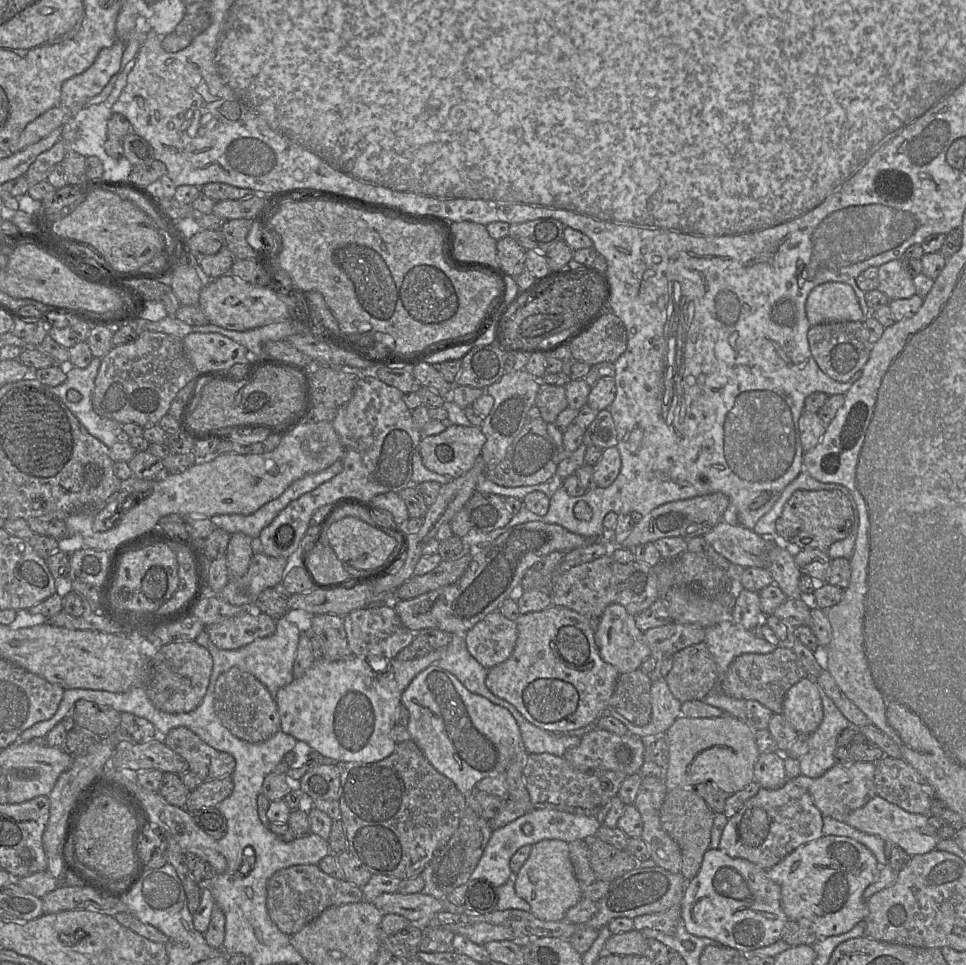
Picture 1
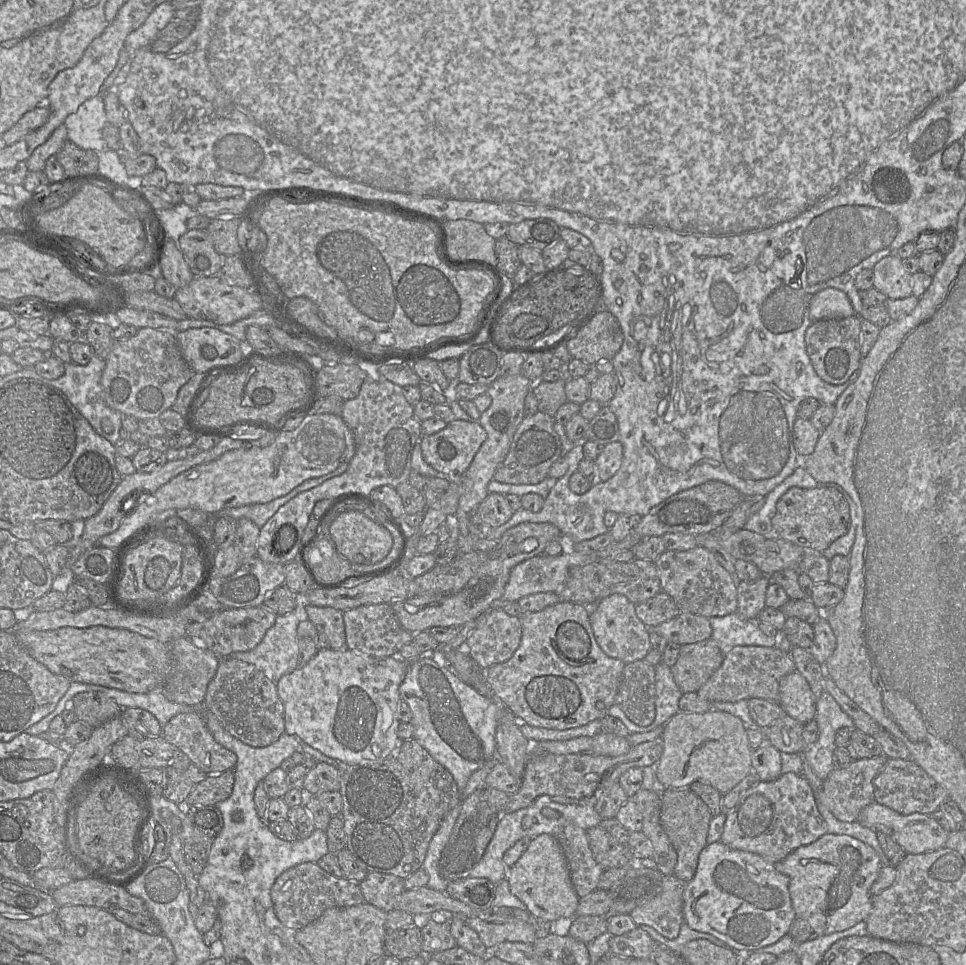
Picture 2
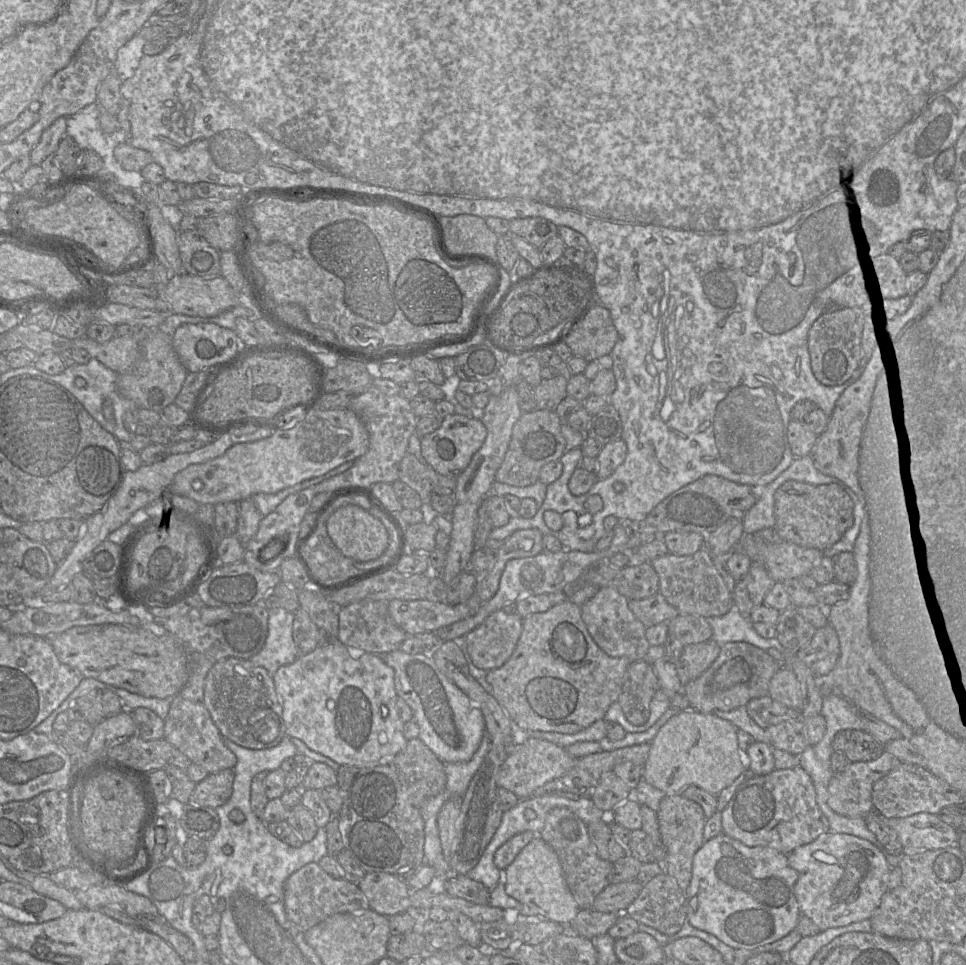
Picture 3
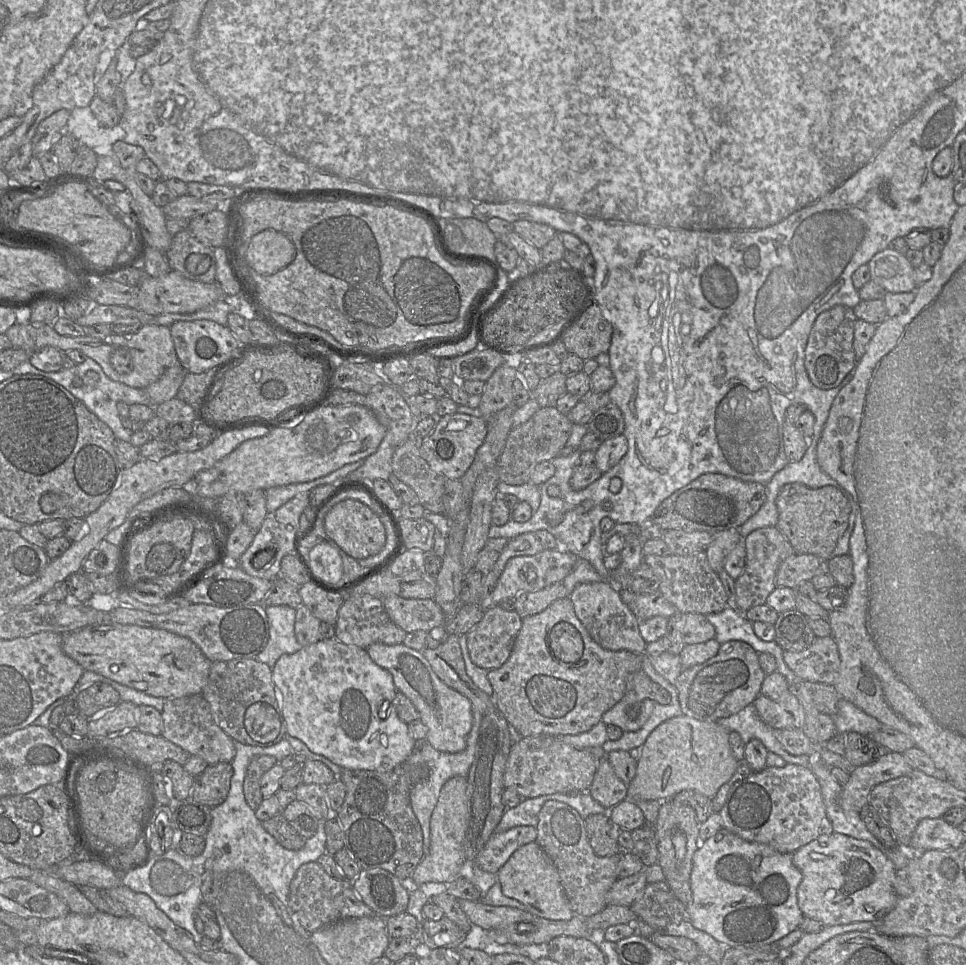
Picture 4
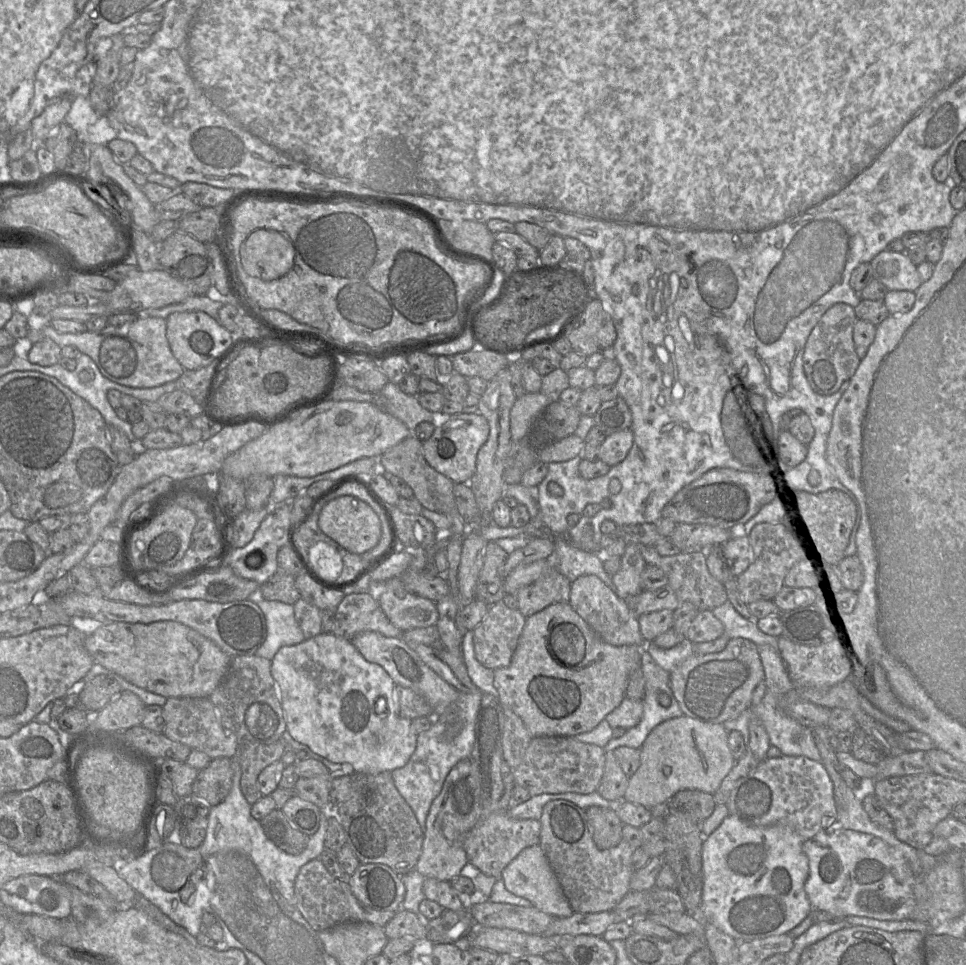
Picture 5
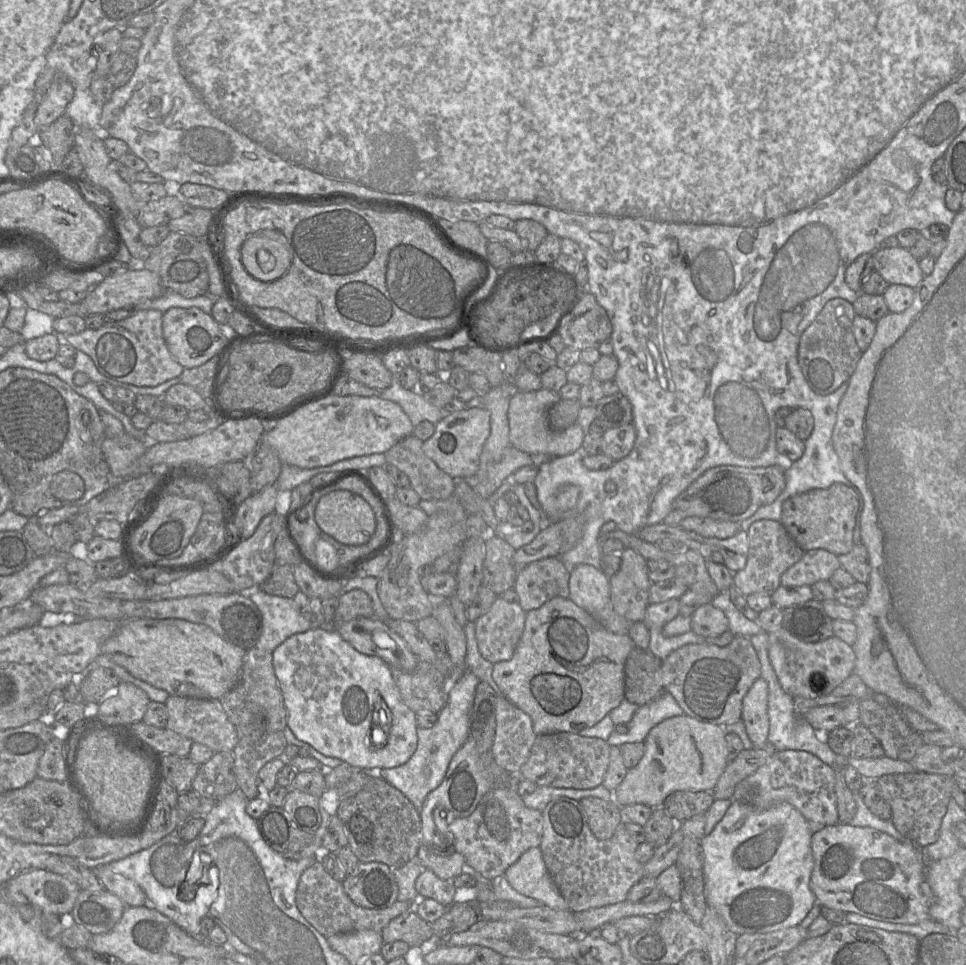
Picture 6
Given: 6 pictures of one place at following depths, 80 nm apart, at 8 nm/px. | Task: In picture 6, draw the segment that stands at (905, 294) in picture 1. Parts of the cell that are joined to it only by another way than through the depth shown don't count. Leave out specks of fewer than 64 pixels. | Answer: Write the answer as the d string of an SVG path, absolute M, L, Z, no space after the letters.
M902 247L877 249L873 253L873 268L889 284L907 285L913 289L924 278L919 260Z

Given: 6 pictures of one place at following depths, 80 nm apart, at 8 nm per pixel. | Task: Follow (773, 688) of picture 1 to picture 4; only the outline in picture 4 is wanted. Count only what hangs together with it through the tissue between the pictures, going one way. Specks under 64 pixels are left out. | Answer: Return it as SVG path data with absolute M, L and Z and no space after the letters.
M732 640L722 644L718 653L706 662L683 669L674 685L683 715L716 722L752 704L761 694L765 677L759 653L744 641Z

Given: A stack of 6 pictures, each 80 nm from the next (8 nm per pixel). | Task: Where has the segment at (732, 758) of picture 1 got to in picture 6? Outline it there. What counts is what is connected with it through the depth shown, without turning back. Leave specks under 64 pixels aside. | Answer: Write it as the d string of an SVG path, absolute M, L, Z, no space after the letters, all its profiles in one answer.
M685 714L668 718L654 726L644 740L644 754L613 791L620 807L644 804L661 807L665 798L677 791L709 791L715 787L727 760L726 734L720 725L703 723Z

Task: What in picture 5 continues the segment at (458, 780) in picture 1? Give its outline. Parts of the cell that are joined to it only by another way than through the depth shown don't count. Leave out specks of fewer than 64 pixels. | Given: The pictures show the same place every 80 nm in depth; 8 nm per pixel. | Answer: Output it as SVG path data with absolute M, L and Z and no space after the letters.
M366 631L354 636L351 642L367 661L382 666L397 686L410 688L423 697L431 706L434 717L444 714L458 699L460 692L426 665L402 637L386 637L379 632Z

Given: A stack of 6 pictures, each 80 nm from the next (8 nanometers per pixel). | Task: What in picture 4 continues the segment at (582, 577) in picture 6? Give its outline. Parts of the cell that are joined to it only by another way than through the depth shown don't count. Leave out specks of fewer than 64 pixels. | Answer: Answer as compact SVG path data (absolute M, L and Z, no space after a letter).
M604 580L578 585L570 594L575 613L592 638L603 648L611 651L630 651L646 654L647 642L640 633L640 620L623 601L620 591L611 581Z

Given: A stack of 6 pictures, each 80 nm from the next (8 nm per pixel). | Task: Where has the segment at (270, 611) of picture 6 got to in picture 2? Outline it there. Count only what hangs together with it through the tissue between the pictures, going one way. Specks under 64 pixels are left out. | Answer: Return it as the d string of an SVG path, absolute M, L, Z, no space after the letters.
M294 613L277 615L274 625L255 648L220 658L236 658L252 664L272 683L276 683L282 676L297 669L298 624Z

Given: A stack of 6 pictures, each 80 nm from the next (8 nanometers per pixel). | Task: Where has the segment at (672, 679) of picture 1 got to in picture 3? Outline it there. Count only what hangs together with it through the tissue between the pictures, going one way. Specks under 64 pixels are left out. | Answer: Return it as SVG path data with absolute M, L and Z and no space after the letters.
M713 639L687 644L675 663L678 678L684 686L699 677L715 661L721 647Z

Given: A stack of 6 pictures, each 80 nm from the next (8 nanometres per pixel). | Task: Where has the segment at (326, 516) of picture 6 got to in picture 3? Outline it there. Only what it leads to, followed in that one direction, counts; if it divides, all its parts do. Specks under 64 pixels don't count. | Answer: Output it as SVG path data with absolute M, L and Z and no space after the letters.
M342 505L327 521L328 536L352 564L368 563L380 557L388 548L389 534L380 519L357 505Z

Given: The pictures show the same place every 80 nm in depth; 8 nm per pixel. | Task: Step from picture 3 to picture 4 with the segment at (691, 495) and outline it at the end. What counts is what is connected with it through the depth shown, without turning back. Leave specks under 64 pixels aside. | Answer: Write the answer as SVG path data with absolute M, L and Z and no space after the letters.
M705 473L662 501L654 511L649 522L657 524L664 531L677 529L718 533L727 529L739 529L743 523L760 509L765 500L766 487L764 484L743 481L720 473Z

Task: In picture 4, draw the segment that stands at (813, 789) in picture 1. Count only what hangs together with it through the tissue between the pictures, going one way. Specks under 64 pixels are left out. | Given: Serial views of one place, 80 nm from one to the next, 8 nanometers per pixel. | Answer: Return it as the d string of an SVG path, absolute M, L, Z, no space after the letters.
M887 752L870 764L856 766L842 786L839 804L846 811L860 813L864 806L869 805L869 795L876 785L902 777L912 770L899 752Z

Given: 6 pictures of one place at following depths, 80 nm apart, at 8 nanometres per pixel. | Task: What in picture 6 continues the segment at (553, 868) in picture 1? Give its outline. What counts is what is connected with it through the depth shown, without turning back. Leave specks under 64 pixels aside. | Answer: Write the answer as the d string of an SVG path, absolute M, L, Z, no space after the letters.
M540 846L524 852L506 869L504 876L512 888L520 894L534 898L552 909L569 909L547 871Z

